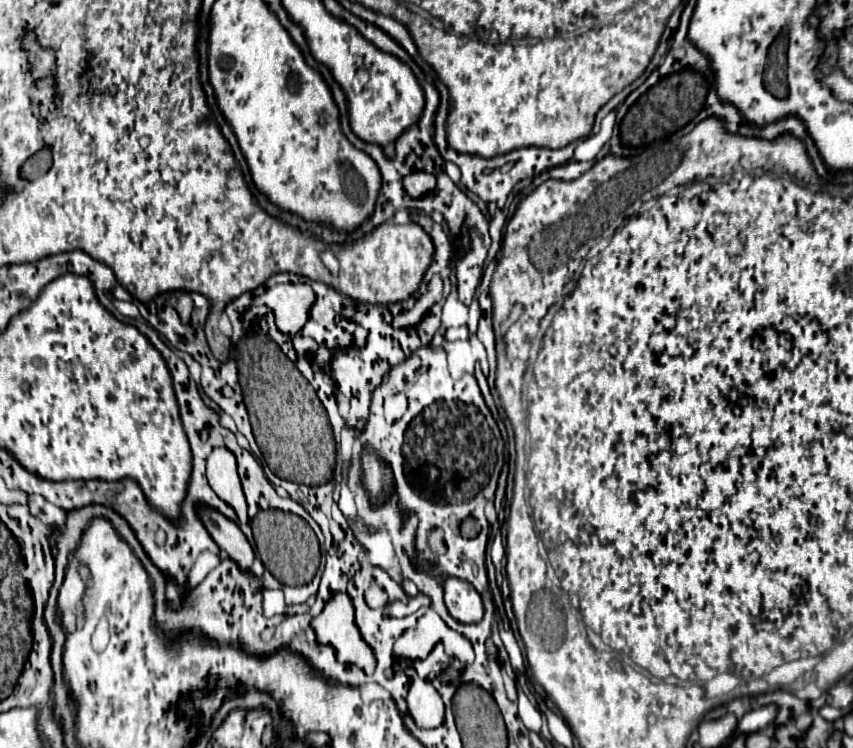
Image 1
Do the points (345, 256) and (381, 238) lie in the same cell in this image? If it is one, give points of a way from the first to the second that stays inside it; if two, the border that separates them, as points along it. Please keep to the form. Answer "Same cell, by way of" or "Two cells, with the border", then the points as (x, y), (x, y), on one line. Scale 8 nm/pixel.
Same cell, by way of (363, 251)

